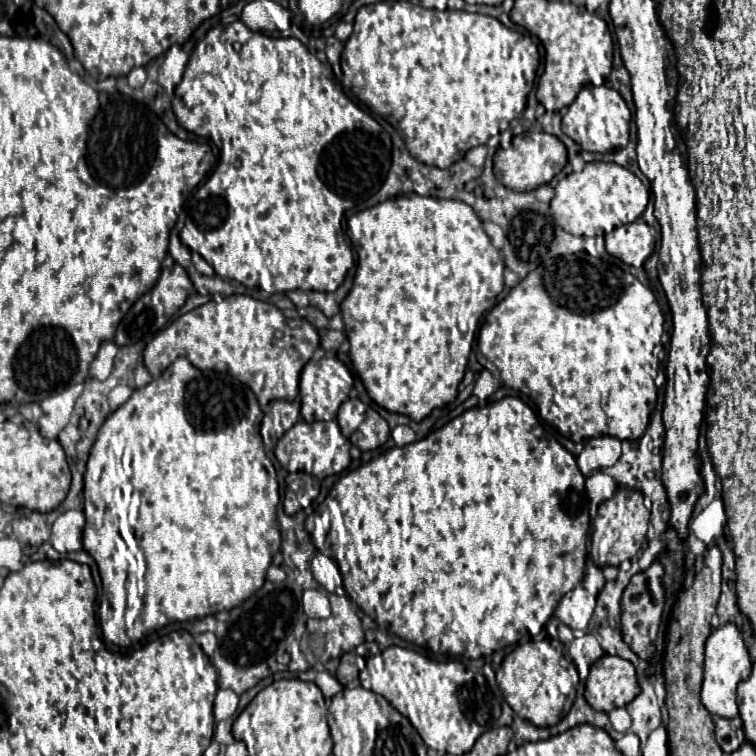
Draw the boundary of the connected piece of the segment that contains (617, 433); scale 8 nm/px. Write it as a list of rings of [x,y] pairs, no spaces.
[[[586,251],[584,253],[576,253],[576,255],[566,255],[566,257],[556,257],[556,259],[548,259],[548,263],[540,263],[540,267],[536,267],[536,271],[530,271],[484,319],[478,331],[478,362],[487,368],[487,363],[494,363],[498,379],[502,386],[510,387],[524,395],[528,395],[532,399],[532,403],[538,409],[538,415],[550,423],[556,425],[568,439],[572,441],[588,441],[592,437],[598,435],[612,435],[618,439],[640,439],[640,435],[644,435],[646,425],[650,421],[650,413],[656,407],[656,397],[658,397],[658,389],[654,385],[654,379],[658,375],[658,365],[660,365],[660,351],[662,351],[662,325],[664,325],[664,317],[662,311],[656,303],[654,293],[644,287],[634,275],[624,273],[618,265],[612,263],[604,263],[600,257],[592,257]]]

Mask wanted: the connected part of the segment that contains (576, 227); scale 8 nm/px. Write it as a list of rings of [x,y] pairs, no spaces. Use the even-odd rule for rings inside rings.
[[[604,161],[586,163],[580,173],[566,175],[554,191],[554,199],[550,201],[554,223],[566,233],[580,237],[596,235],[598,231],[608,233],[620,225],[636,221],[644,213],[651,197],[644,183],[632,171],[620,167],[618,163]]]

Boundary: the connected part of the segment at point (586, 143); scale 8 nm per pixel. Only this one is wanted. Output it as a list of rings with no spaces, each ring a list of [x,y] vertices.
[[[584,87],[578,97],[568,105],[562,117],[562,131],[574,139],[584,151],[592,153],[608,153],[628,145],[628,131],[630,131],[630,109],[622,95],[610,87]]]

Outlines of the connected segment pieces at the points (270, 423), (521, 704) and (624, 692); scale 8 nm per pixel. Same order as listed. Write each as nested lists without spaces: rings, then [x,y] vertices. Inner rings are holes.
[[[275,400],[264,409],[260,423],[260,435],[266,448],[275,445],[282,435],[290,429],[300,417],[300,401]]]
[[[546,637],[538,643],[531,640],[519,644],[510,655],[506,655],[500,669],[496,671],[498,687],[512,711],[534,725],[542,723],[538,727],[552,727],[570,711],[579,680],[572,659],[568,657],[568,653],[564,653],[563,644],[551,637]],[[538,711],[544,713],[540,715],[542,721],[538,721]]]
[[[602,655],[585,681],[584,697],[596,711],[626,707],[640,693],[636,669],[622,657]]]

